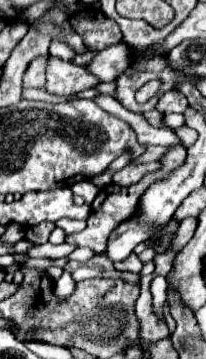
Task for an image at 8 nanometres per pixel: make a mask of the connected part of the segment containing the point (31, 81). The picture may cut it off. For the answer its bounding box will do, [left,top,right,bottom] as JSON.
[23,57,45,89]

